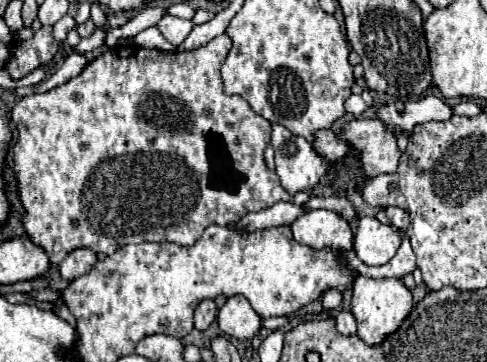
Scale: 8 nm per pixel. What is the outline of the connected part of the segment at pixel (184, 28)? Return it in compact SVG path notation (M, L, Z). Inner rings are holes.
M164 16L164 18L160 20L160 24L158 24L162 36L164 36L170 44L174 44L174 46L178 46L178 44L184 42L184 38L190 34L192 26L194 26L194 24L192 24L190 20L182 20L182 18L174 18L174 16Z

